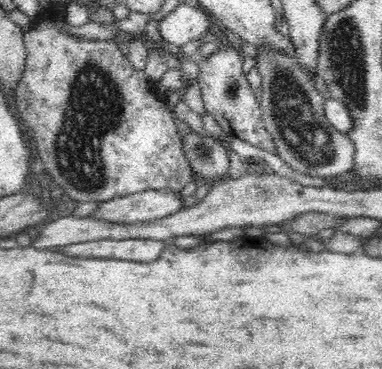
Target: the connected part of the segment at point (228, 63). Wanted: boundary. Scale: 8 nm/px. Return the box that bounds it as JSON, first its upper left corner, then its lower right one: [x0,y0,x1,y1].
[198,43,276,153]

